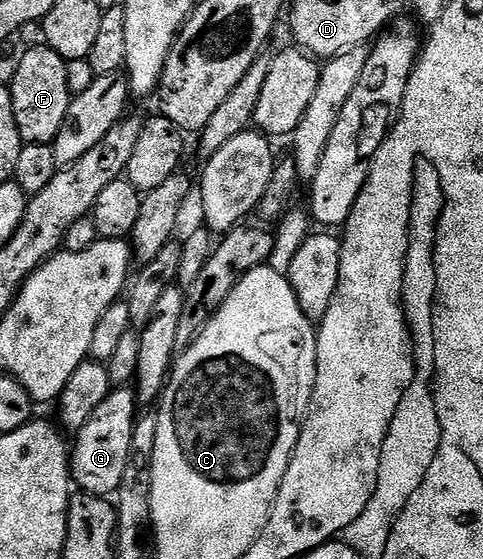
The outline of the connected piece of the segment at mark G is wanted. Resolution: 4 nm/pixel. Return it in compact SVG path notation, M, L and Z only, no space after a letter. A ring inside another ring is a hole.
M131 388L112 389L105 400L89 416L85 428L74 435L73 445L70 447L71 476L74 485L84 494L96 494L98 498L114 495L121 484L121 475L129 466L131 455L131 441L137 421L137 395Z

